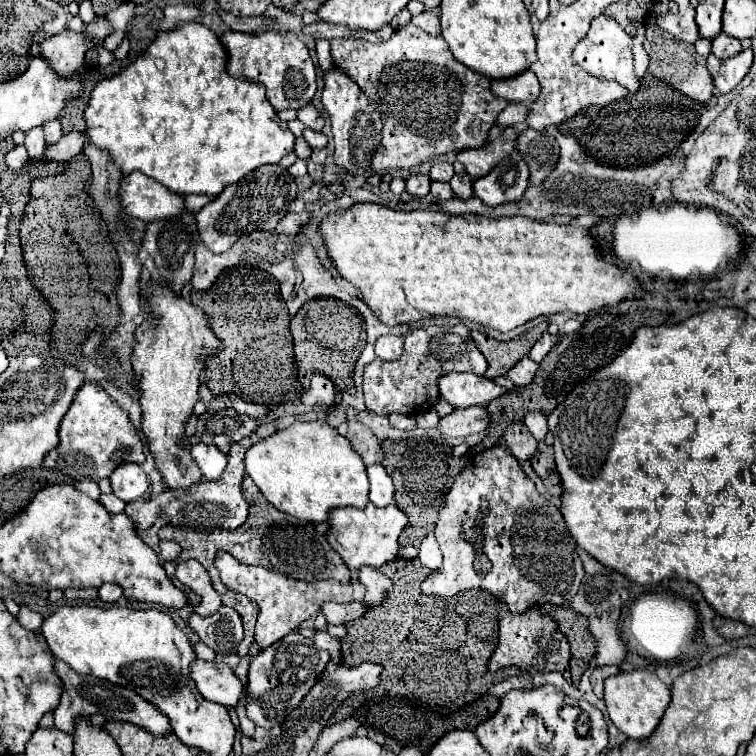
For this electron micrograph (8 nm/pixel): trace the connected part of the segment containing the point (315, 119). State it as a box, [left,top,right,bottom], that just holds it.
[298,104,324,132]

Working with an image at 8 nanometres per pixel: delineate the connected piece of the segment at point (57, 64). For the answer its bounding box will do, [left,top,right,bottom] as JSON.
[40,18,114,76]

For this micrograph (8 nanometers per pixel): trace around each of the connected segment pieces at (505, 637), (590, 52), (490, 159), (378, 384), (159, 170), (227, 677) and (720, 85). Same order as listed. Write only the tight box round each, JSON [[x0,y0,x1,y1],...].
[[488,606,570,680],[572,14,640,92],[458,128,516,180],[364,324,486,416],[84,24,294,196],[192,660,244,706],[708,48,754,94]]

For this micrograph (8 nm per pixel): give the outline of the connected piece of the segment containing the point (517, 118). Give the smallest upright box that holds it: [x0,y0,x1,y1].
[496,104,528,126]

